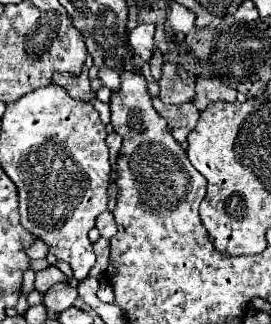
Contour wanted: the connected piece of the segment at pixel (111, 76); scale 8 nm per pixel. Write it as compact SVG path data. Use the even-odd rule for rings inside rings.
M107 64L103 68L99 68L99 80L111 90L115 90L119 86L119 74L115 70L111 70Z

